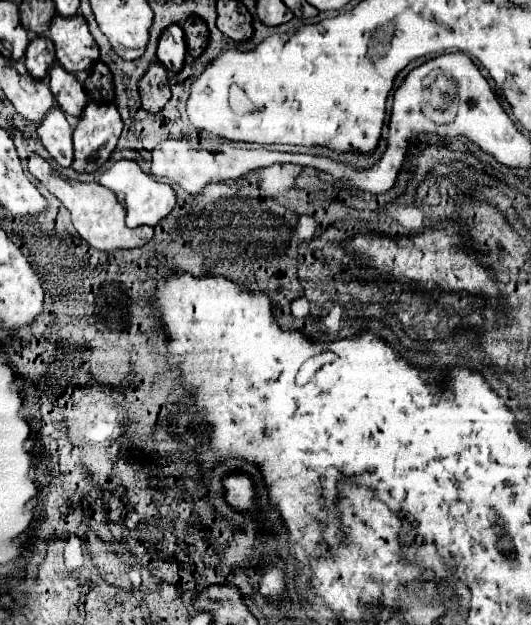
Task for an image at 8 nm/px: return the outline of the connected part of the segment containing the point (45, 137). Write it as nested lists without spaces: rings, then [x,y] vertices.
[[[53,106],[37,128],[37,134],[43,142],[43,146],[49,150],[51,158],[59,166],[65,166],[65,168],[71,166],[71,160],[73,160],[71,132],[73,130],[65,118],[65,112],[61,112],[59,106]]]

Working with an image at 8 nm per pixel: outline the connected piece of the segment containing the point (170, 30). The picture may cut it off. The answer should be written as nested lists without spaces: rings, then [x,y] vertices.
[[[169,24],[161,38],[159,38],[159,46],[157,46],[157,56],[159,62],[173,74],[177,74],[183,68],[183,60],[185,60],[187,48],[185,48],[185,36],[179,24]]]

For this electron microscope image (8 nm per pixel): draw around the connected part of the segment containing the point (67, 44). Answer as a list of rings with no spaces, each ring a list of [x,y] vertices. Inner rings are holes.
[[[81,14],[75,16],[53,16],[49,38],[55,44],[55,56],[67,72],[89,70],[99,58],[99,48],[89,34],[87,20]]]

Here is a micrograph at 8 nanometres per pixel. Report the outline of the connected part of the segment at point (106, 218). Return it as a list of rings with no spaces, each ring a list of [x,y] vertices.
[[[31,154],[29,156],[29,172],[53,194],[57,196],[63,206],[71,212],[71,222],[75,226],[75,230],[79,232],[79,236],[83,240],[87,240],[93,248],[97,250],[117,250],[117,248],[137,248],[141,244],[145,244],[151,236],[153,236],[153,228],[151,226],[137,226],[137,228],[127,228],[125,226],[125,208],[121,208],[121,204],[117,202],[117,198],[113,196],[113,192],[109,192],[107,188],[101,188],[101,184],[97,182],[79,182],[79,180],[69,180],[69,178],[61,178],[51,164],[41,158],[39,154]]]

